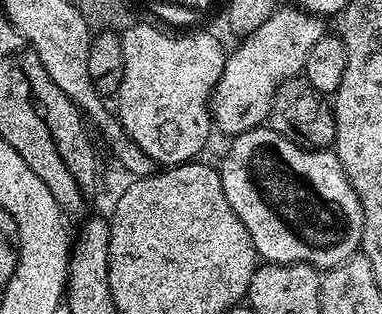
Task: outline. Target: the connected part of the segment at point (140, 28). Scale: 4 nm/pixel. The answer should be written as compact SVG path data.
M133 22L132 27L120 35L124 68L120 88L114 96L114 110L124 127L124 134L134 141L134 145L138 145L138 149L142 149L142 153L152 158L153 164L187 163L199 156L196 154L207 145L208 134L214 131L210 100L223 71L226 48L201 29L184 29L173 33L152 23Z

